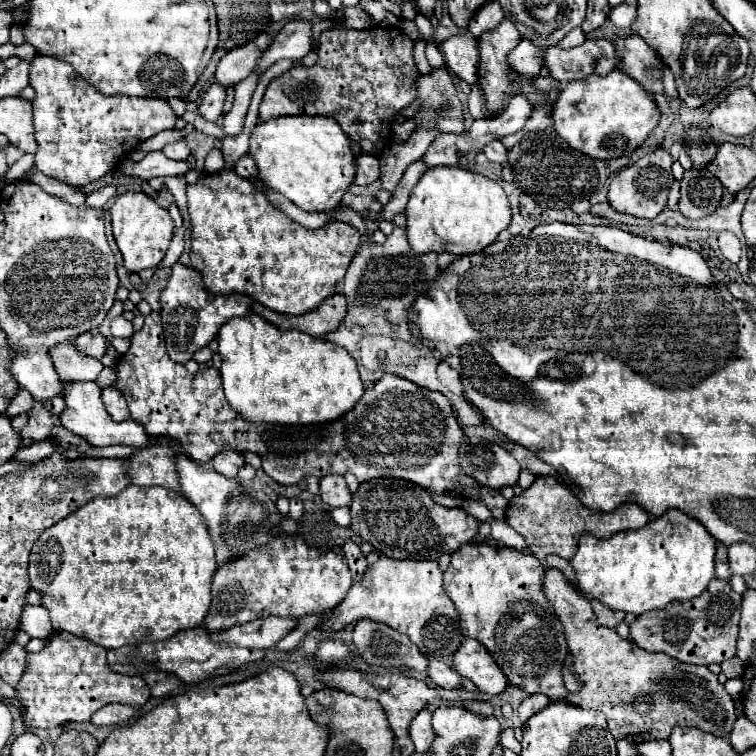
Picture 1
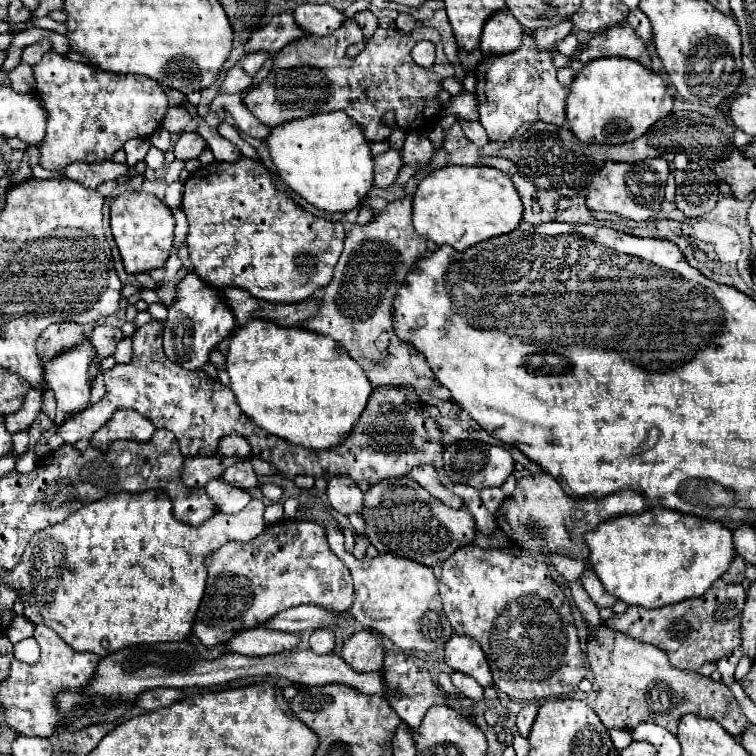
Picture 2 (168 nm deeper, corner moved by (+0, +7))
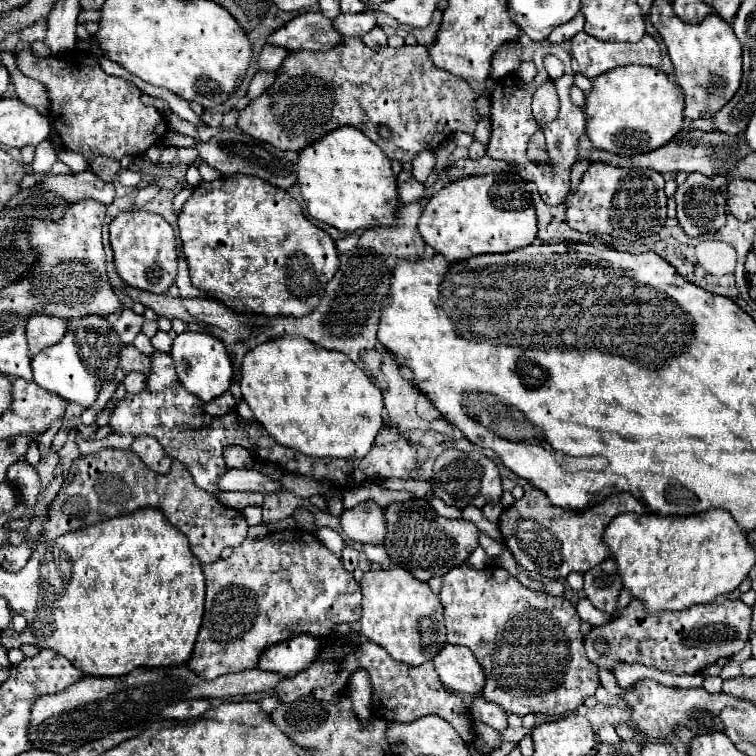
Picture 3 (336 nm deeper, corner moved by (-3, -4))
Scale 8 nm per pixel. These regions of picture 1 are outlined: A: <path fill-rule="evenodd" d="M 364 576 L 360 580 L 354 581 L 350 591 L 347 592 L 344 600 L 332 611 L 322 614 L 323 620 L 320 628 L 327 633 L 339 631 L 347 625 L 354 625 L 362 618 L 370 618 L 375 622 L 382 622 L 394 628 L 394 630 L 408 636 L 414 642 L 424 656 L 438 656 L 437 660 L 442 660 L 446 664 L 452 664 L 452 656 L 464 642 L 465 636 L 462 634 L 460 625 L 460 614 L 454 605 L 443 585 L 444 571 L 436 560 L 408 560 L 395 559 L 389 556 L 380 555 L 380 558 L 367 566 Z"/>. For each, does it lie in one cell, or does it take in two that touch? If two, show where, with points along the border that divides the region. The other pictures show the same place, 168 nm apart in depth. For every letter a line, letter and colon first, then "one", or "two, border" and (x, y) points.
A: one

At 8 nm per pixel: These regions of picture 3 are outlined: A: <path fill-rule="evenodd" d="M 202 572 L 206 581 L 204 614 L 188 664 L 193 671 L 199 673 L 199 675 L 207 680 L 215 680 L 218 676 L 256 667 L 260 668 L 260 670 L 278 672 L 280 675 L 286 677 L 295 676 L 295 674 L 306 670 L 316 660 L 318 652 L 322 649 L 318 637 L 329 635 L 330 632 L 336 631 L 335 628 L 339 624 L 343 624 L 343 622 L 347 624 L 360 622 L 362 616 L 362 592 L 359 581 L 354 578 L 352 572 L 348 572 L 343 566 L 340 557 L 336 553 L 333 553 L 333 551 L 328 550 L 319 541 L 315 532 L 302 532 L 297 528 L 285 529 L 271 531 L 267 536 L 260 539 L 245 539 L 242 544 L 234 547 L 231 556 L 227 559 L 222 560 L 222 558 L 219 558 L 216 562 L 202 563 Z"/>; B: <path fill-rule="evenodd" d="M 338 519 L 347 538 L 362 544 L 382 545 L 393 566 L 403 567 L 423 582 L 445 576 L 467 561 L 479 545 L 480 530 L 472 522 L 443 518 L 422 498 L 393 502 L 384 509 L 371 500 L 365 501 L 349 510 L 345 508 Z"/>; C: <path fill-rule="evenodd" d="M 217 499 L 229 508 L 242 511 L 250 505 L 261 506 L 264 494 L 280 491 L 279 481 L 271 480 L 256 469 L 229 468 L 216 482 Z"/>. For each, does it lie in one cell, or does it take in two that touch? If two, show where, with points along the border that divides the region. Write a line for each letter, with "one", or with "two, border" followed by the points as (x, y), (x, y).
A: two, border (317, 637), (308, 633), (296, 633), (287, 639), (272, 643), (258, 656), (257, 666)
B: two, border (384, 509), (385, 532), (382, 544)
C: two, border (218, 491), (248, 490), (259, 491), (263, 495)

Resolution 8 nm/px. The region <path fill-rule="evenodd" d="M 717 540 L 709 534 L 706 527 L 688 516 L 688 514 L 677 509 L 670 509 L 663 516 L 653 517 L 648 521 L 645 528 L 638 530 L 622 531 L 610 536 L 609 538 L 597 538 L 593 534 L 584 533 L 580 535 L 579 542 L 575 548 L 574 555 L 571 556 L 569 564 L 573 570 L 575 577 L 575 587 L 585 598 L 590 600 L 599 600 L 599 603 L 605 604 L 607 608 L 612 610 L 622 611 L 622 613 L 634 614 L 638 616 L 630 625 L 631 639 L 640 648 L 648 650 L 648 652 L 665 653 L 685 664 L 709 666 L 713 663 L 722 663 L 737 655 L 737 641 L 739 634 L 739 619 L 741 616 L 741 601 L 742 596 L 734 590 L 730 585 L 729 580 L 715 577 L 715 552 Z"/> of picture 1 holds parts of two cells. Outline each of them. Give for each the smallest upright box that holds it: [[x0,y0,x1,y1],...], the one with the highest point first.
[[569,509,717,616],[630,578,742,666]]

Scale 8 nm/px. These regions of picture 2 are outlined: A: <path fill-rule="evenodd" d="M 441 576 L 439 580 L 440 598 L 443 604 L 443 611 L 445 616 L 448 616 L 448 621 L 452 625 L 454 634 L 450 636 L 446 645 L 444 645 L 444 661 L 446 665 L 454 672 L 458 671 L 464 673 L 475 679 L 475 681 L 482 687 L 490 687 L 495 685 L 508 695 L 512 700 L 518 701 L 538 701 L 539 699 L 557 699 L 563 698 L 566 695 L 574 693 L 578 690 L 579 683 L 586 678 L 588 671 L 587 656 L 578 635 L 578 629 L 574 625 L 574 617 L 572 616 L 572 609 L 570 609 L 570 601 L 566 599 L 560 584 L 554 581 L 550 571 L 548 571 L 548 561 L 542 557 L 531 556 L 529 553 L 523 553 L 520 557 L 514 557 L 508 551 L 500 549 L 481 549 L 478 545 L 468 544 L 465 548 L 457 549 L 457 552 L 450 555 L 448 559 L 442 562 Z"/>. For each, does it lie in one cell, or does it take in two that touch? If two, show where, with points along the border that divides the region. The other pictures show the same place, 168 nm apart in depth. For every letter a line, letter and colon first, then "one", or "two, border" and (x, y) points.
A: two, border (454, 634), (466, 634), (479, 645), (485, 656), (493, 684)

